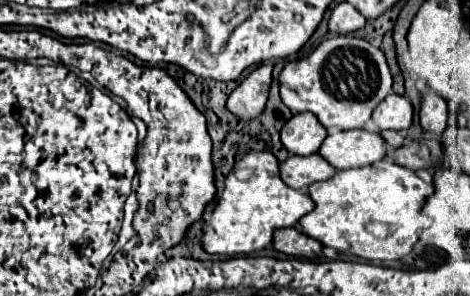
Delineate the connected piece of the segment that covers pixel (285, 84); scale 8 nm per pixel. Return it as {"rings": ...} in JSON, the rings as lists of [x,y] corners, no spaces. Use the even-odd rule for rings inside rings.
{"rings":[[[340,35],[322,41],[306,59],[290,61],[280,75],[280,97],[292,113],[310,111],[330,129],[360,129],[376,105],[392,91],[392,75],[384,53],[364,39]]]}

